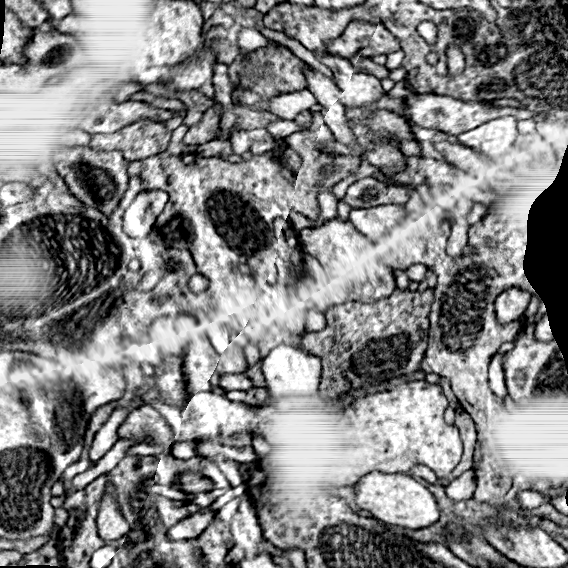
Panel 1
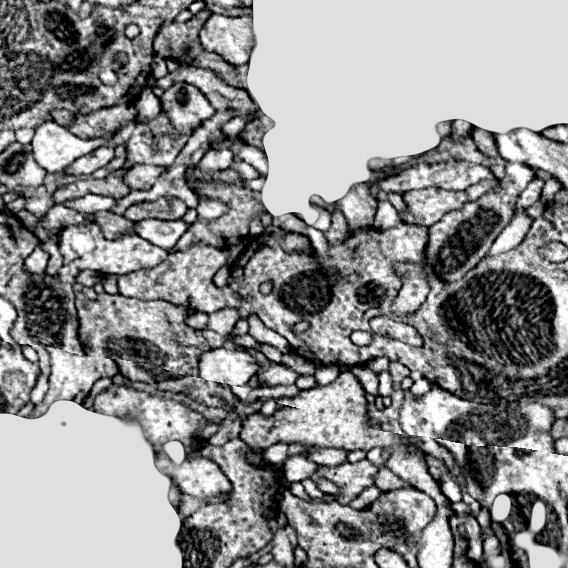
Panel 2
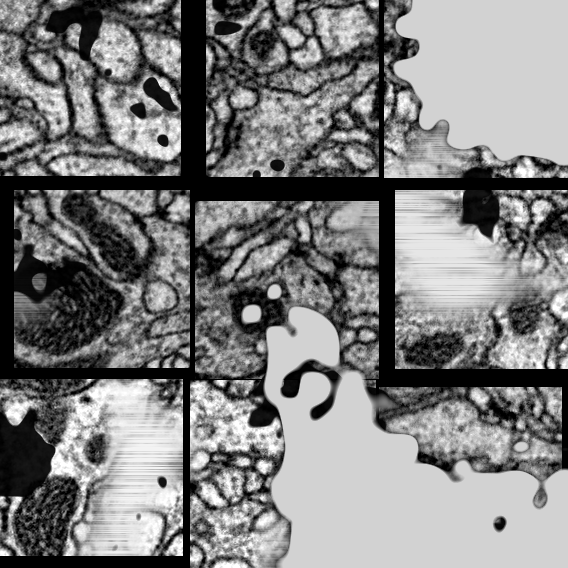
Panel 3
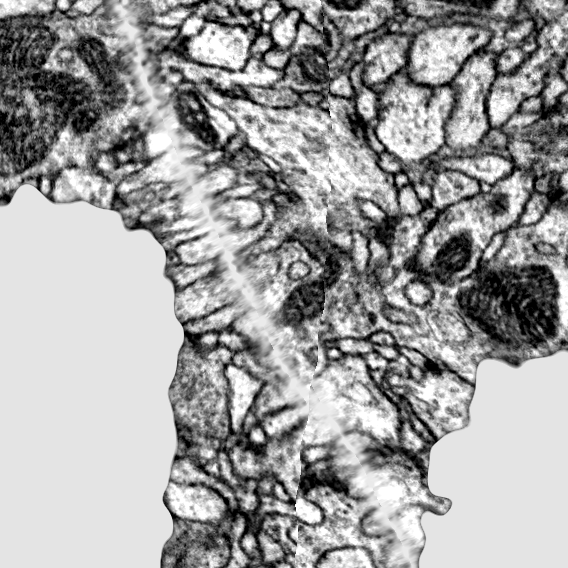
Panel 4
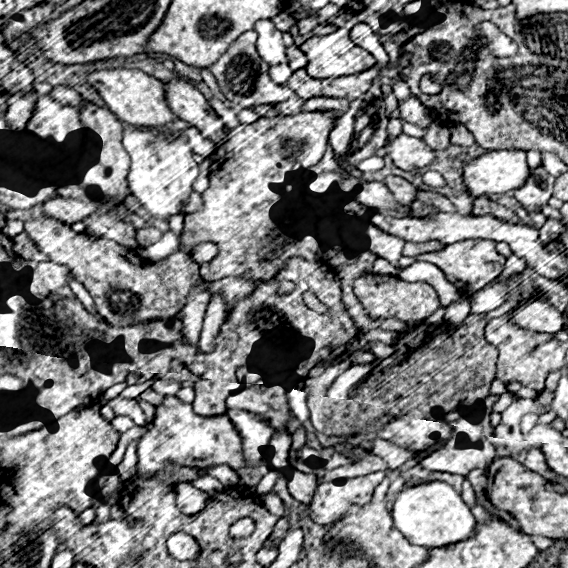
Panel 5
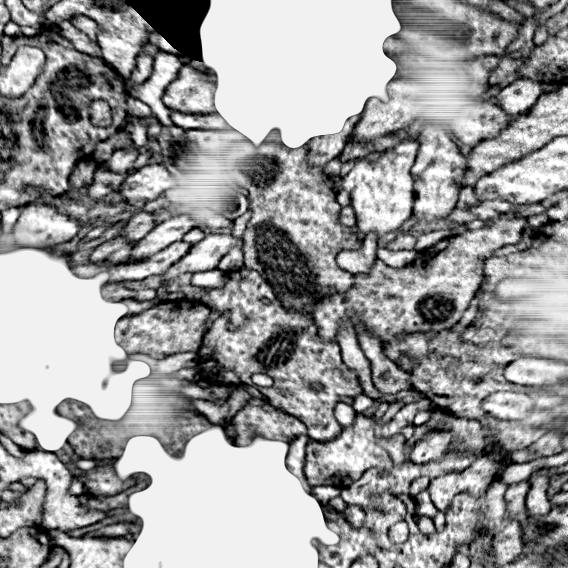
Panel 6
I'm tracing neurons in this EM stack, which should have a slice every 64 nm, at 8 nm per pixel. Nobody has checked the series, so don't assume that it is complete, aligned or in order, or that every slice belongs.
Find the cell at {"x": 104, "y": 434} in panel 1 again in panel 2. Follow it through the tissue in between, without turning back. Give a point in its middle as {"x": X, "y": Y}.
{"x": 450, "y": 489}

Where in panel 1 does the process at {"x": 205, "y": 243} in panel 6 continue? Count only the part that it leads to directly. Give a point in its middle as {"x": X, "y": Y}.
{"x": 368, "y": 223}

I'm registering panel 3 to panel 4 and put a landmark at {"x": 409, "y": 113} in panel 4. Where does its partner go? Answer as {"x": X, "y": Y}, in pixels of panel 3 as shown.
{"x": 151, "y": 118}

